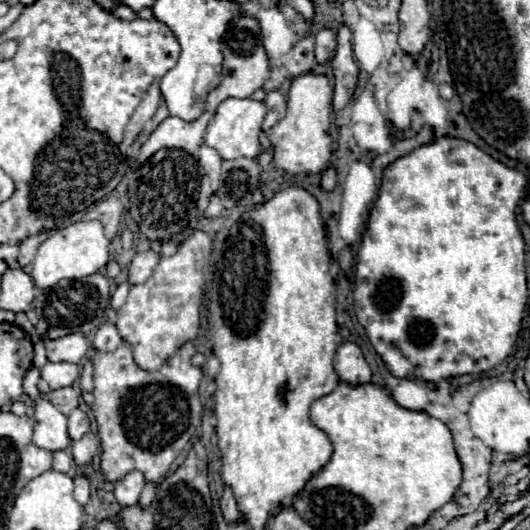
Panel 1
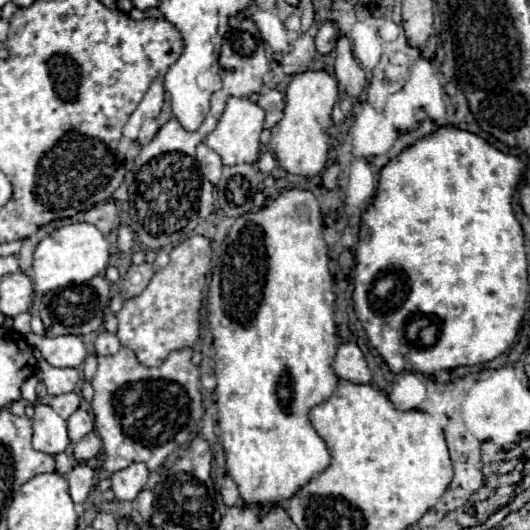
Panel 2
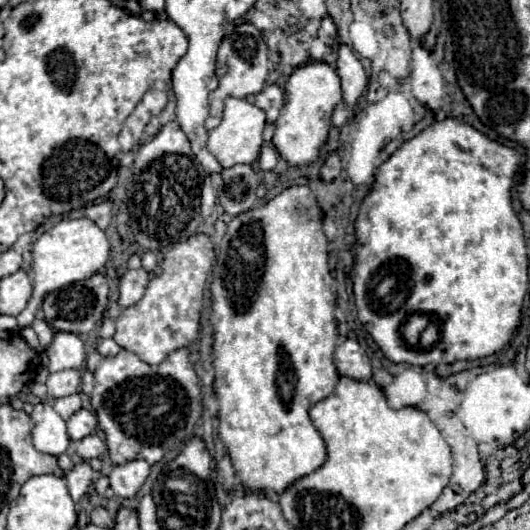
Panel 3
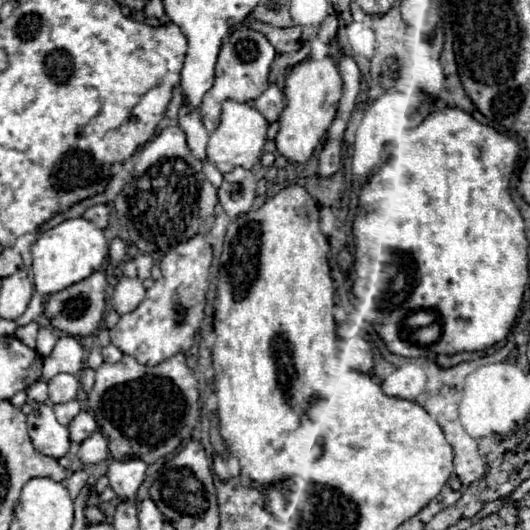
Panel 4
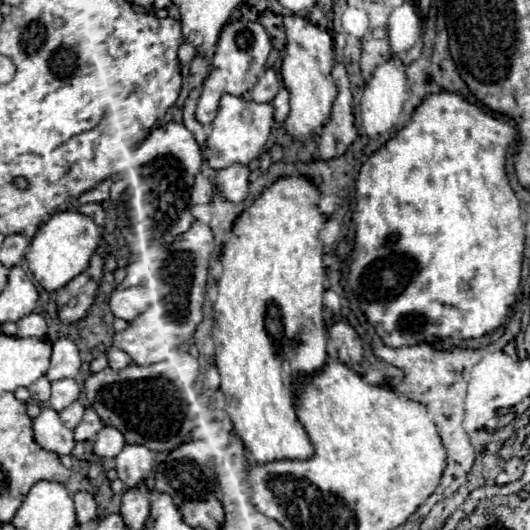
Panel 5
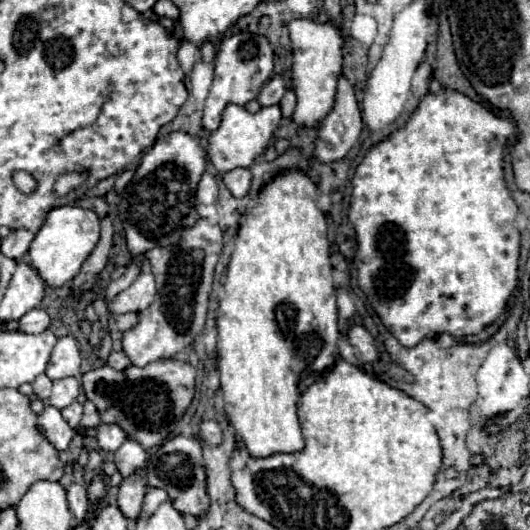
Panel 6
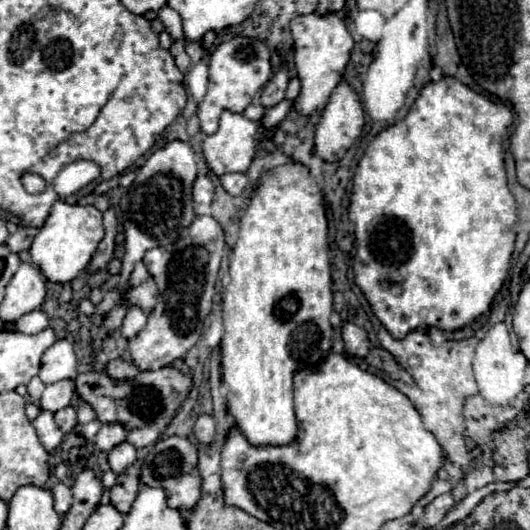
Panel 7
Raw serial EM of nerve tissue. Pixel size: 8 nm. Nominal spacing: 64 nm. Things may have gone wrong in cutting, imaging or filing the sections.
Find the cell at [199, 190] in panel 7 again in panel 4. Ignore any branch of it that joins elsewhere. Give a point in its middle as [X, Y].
[209, 198]

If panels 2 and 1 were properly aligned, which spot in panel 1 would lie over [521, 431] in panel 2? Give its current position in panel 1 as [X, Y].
[527, 437]

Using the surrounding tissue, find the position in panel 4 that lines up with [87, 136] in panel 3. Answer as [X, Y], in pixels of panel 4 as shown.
[86, 139]

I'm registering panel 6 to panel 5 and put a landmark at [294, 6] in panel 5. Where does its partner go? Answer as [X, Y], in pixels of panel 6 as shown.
[301, 16]

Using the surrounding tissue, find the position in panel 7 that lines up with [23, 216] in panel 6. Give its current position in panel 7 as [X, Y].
[28, 215]

